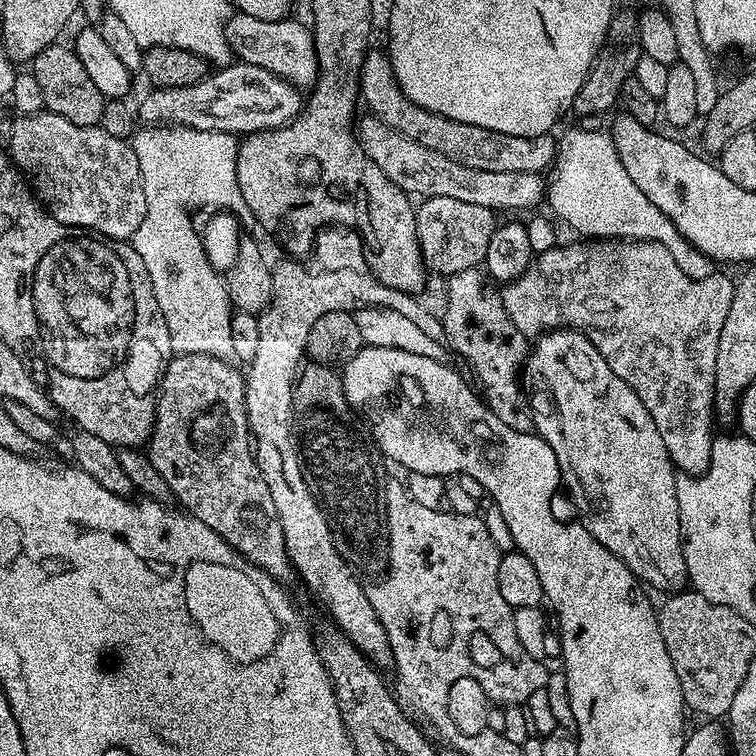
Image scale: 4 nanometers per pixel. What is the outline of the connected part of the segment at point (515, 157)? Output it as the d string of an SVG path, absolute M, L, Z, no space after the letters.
M369 51L360 67L360 96L368 103L367 111L378 117L390 130L398 130L410 142L418 142L430 150L438 150L445 158L451 158L462 166L471 166L473 170L511 170L526 174L527 172L543 173L551 169L556 157L558 140L555 135L519 136L502 134L498 130L486 130L486 126L474 126L466 122L454 122L442 114L422 110L414 106L410 98L402 94L394 78L392 64L383 51Z

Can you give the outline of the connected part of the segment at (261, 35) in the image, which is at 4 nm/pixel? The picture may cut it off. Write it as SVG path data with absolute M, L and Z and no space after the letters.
M233 14L224 25L224 33L228 39L228 45L232 48L232 55L237 61L262 66L270 70L270 74L290 82L295 88L301 90L311 89L315 85L320 67L307 23L299 24L295 18L266 22L262 18Z

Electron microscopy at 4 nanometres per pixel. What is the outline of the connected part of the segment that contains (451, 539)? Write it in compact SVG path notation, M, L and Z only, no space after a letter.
M389 479L384 489L384 506L386 509L386 527L388 530L388 566L386 569L385 578L381 584L368 584L366 591L370 598L370 606L374 606L374 614L378 614L378 618L382 622L382 626L386 630L386 634L390 638L390 646L392 647L392 661L393 661L393 673L396 672L396 686L393 685L393 693L398 701L399 706L408 716L414 720L422 723L427 721L430 725L434 726L438 731L446 734L452 730L451 721L449 718L448 710L448 694L452 684L460 678L464 678L471 674L473 678L477 678L478 672L482 672L482 664L476 664L466 668L472 658L472 650L470 648L472 644L472 638L474 635L481 632L490 643L493 644L496 649L495 655L508 656L508 660L512 660L512 688L508 688L508 692L504 692L504 696L508 696L508 706L518 706L518 704L531 701L532 698L528 695L531 692L533 696L536 694L532 691L532 688L538 689L539 693L545 691L549 674L543 669L542 660L535 660L526 654L525 647L518 640L517 631L514 628L514 609L507 604L506 600L499 594L498 586L498 568L499 562L502 557L502 549L496 545L496 540L492 537L492 532L479 520L476 516L463 516L460 512L444 512L440 508L431 508L430 506L422 506L419 502L414 502L414 498L410 498L407 487L403 483L400 484L396 480Z

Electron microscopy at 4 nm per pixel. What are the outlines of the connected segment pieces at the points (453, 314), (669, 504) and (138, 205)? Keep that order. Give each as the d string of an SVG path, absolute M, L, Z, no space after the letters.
M467 268L447 277L446 304L441 320L449 347L468 362L480 382L485 403L496 418L519 433L532 432L534 421L520 390L520 368L528 358L527 337L514 326L506 314L503 299L486 290L483 273Z
M572 328L548 330L535 344L530 360L536 363L536 372L544 379L543 387L555 404L555 419L560 420L559 447L567 471L568 468L572 471L583 499L592 506L591 526L596 528L593 537L598 538L598 542L613 552L649 589L657 588L663 594L681 591L688 584L688 571L678 522L678 472L666 450L666 442L662 442L662 434L658 434L658 426L654 426L654 418L650 418L646 406L642 406L642 398L638 398L631 386L606 366L606 358L598 354L596 347L581 332Z
M45 110L13 119L6 151L30 181L37 200L59 224L125 242L142 226L146 194L138 154L127 139L114 138L98 126L74 126Z

